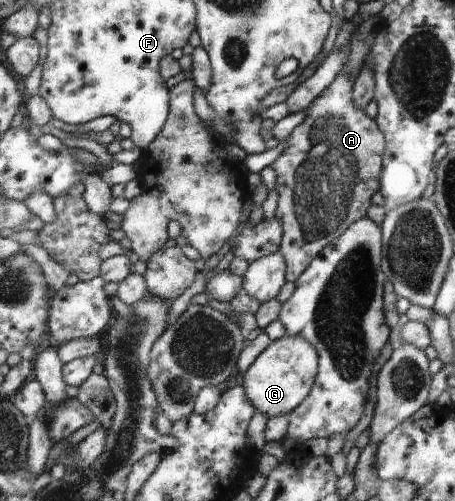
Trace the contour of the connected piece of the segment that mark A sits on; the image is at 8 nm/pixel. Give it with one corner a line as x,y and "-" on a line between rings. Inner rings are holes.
339,73
337,79
311,103
305,113
305,121
285,141
285,151
271,163
277,175
279,203
275,214
283,229
279,253
285,261
286,282
295,282
300,278
329,243
340,238
349,225
357,223
357,219
366,217
371,195
379,192
385,137
376,119
369,119
364,109
353,103
353,87
353,83

